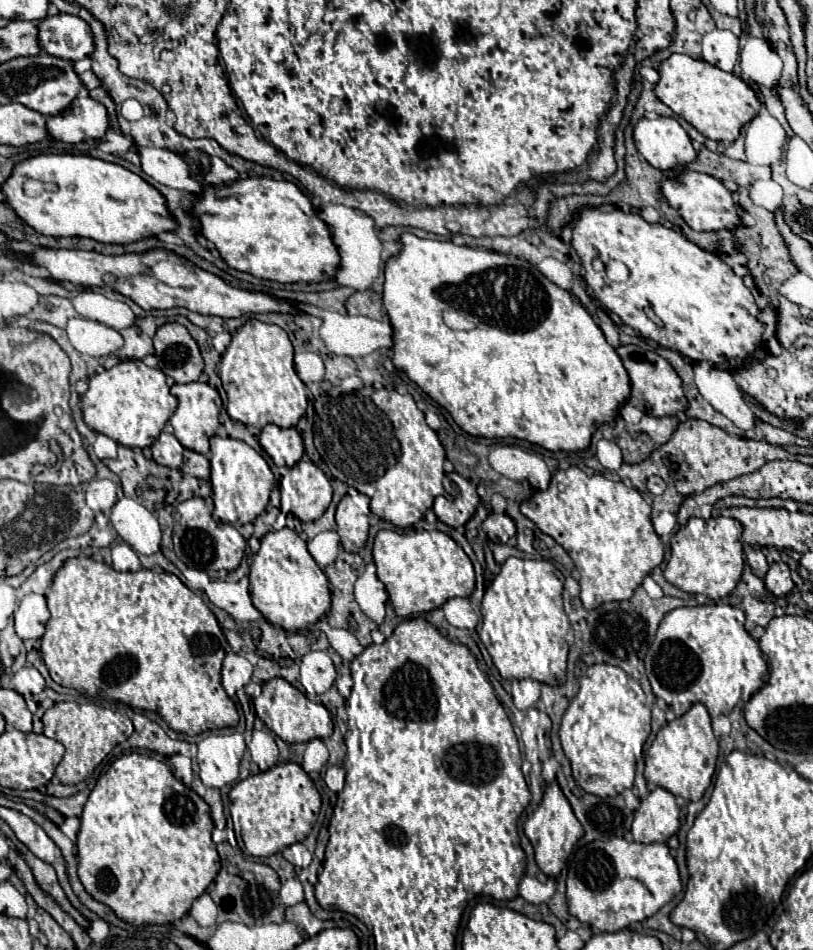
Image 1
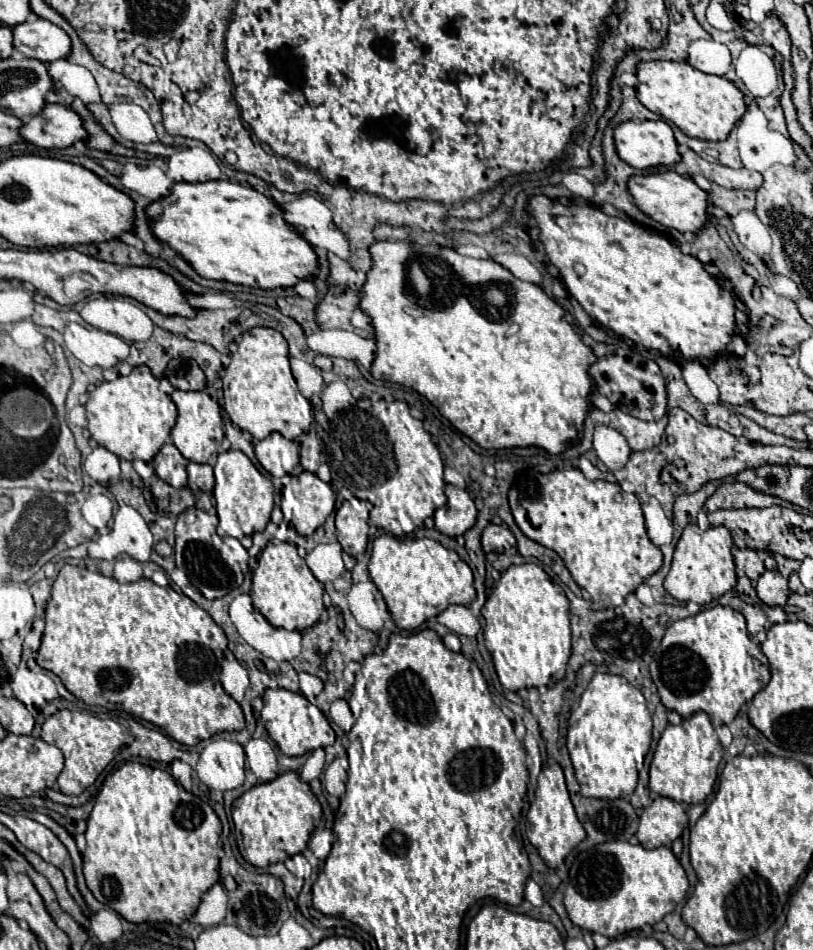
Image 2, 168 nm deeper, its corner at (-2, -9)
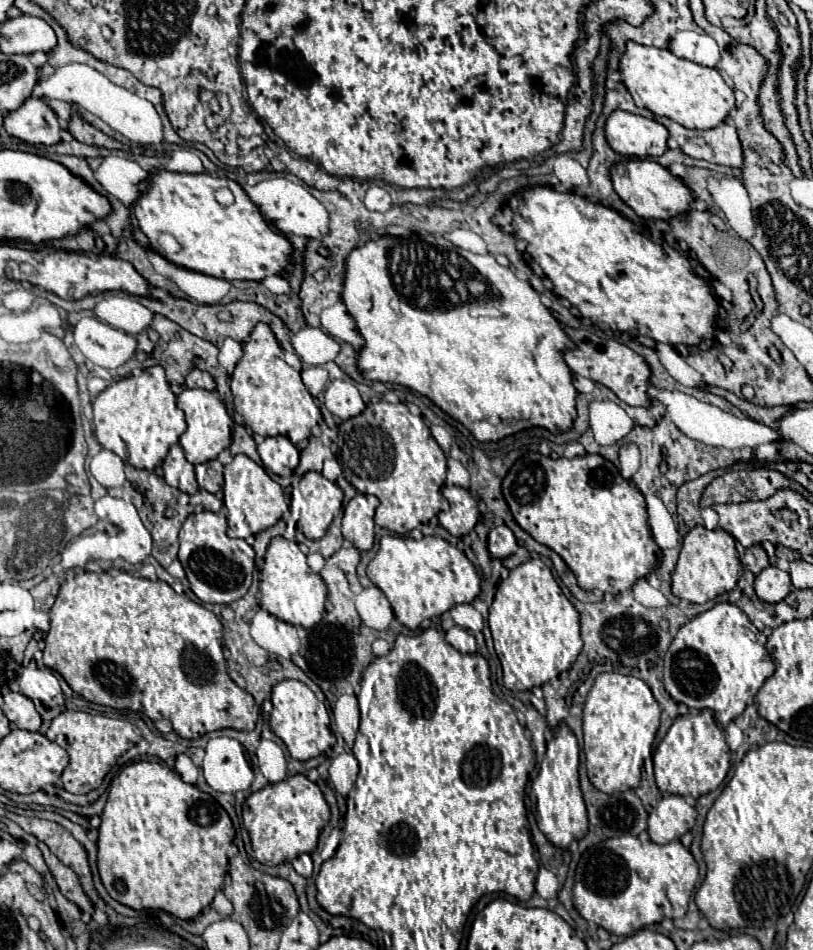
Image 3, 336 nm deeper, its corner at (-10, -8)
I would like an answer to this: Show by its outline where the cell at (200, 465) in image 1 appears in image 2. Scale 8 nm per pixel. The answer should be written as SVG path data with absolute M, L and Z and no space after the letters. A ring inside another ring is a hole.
M189 463L187 465L187 473L189 473L189 487L191 489L199 489L205 493L213 491L213 467L211 465L199 465L199 463Z

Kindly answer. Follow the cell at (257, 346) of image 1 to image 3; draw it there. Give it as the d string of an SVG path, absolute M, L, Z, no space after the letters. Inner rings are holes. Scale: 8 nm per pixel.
M257 324L243 344L243 358L231 376L231 392L235 412L243 416L245 426L265 438L283 434L293 444L299 444L311 436L321 418L315 398L303 386L299 372L283 360L283 350L267 324Z

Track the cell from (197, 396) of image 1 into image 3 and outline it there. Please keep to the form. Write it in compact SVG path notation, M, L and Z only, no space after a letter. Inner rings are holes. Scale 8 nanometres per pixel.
M185 388L179 396L177 396L177 406L185 412L185 422L187 422L187 430L185 434L179 438L179 444L185 450L185 456L191 464L203 464L209 462L213 458L217 458L217 454L225 448L229 448L231 444L231 418L225 410L225 404L215 398L213 392L203 390L203 388Z

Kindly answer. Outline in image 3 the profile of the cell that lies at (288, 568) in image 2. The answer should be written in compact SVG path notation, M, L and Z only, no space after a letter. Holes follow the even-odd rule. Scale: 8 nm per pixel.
M283 536L273 538L267 548L265 564L261 570L261 582L259 582L261 608L265 608L269 614L293 626L311 628L321 620L325 612L325 600L327 600L327 586L323 578L307 566L307 558L299 550L297 542L285 540Z

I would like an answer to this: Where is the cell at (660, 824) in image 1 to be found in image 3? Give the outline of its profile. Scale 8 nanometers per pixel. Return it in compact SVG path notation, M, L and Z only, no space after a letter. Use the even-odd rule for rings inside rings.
M667 794L649 814L649 836L655 844L667 844L681 838L695 824L697 812L685 802L683 796Z

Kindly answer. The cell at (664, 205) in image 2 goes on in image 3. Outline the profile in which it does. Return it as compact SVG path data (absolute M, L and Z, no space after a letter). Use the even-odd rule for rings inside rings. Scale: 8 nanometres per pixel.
M625 160L617 162L609 170L613 190L619 194L619 198L635 210L641 218L659 218L669 220L677 214L683 214L689 210L689 202L693 200L693 192L673 174L669 174L667 168L653 160Z

